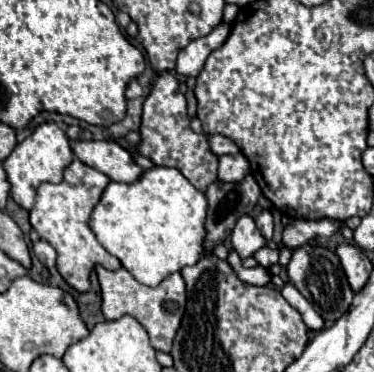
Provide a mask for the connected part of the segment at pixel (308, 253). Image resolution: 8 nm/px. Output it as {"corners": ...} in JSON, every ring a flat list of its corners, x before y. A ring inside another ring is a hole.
{"corners":[[303,245,303,247,295,249,291,255,291,261,287,265,287,275,289,275,289,281,313,305,313,309,317,309,317,313,321,313,321,317,327,323,335,323,349,309,349,305,353,301,353,291,347,283,339,257,333,251,329,251,327,247]]}

